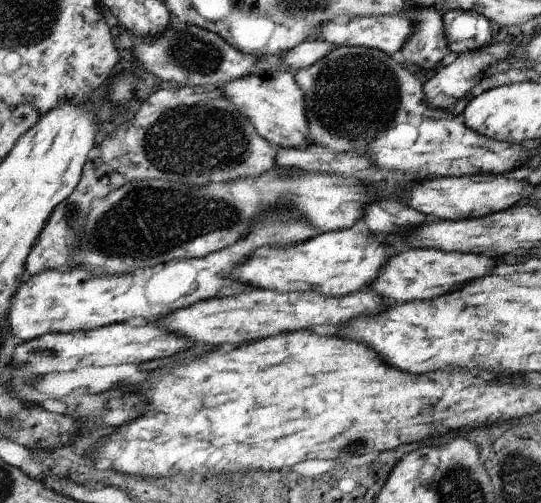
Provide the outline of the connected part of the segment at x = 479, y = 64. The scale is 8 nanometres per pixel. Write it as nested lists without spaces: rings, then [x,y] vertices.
[[[517,38],[507,39],[486,45],[485,48],[478,49],[478,52],[465,52],[457,54],[456,59],[449,65],[439,68],[432,77],[425,81],[423,91],[425,92],[426,103],[429,106],[438,107],[439,110],[447,109],[454,104],[457,99],[463,99],[484,77],[484,71],[499,61],[505,61],[513,56],[513,50],[518,48]]]

